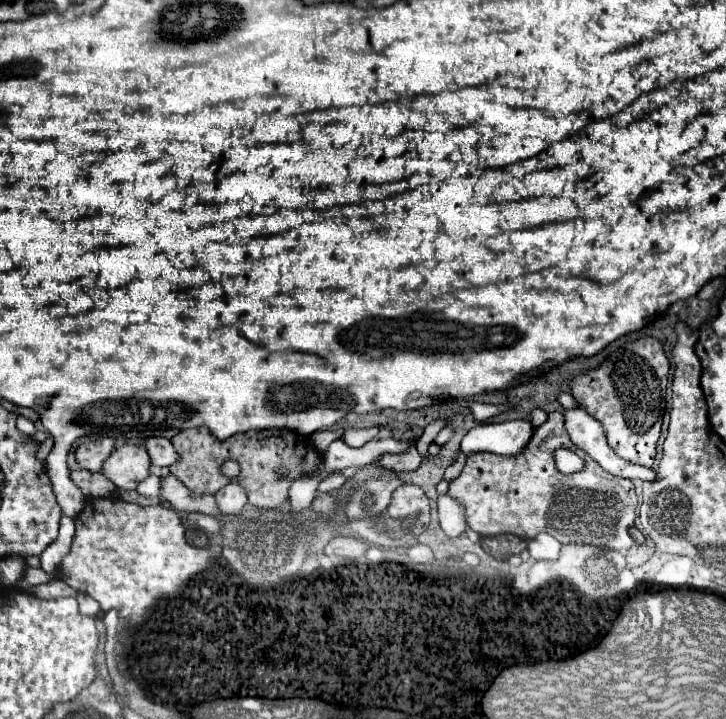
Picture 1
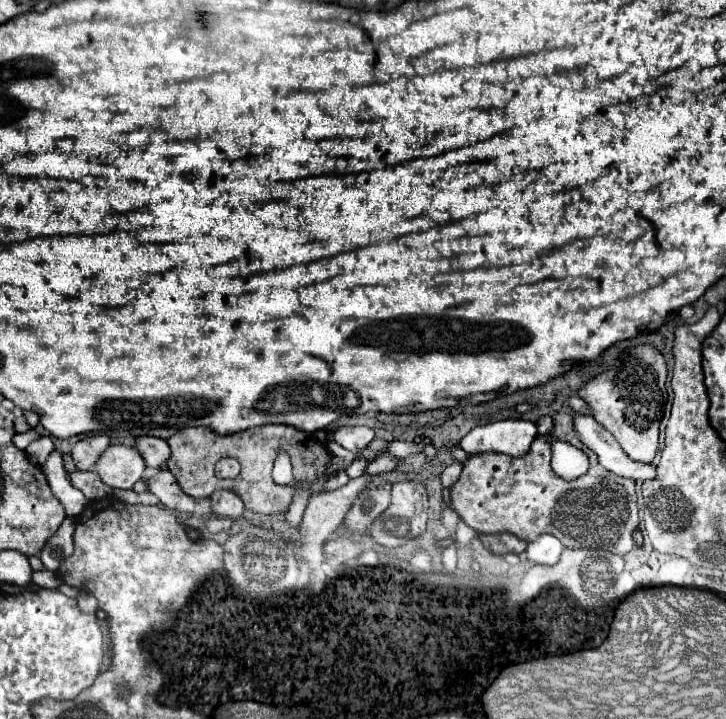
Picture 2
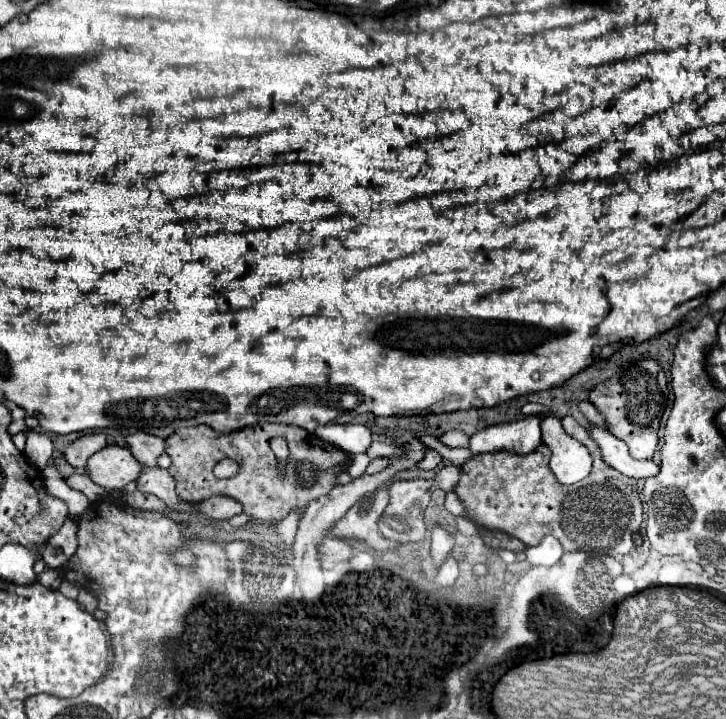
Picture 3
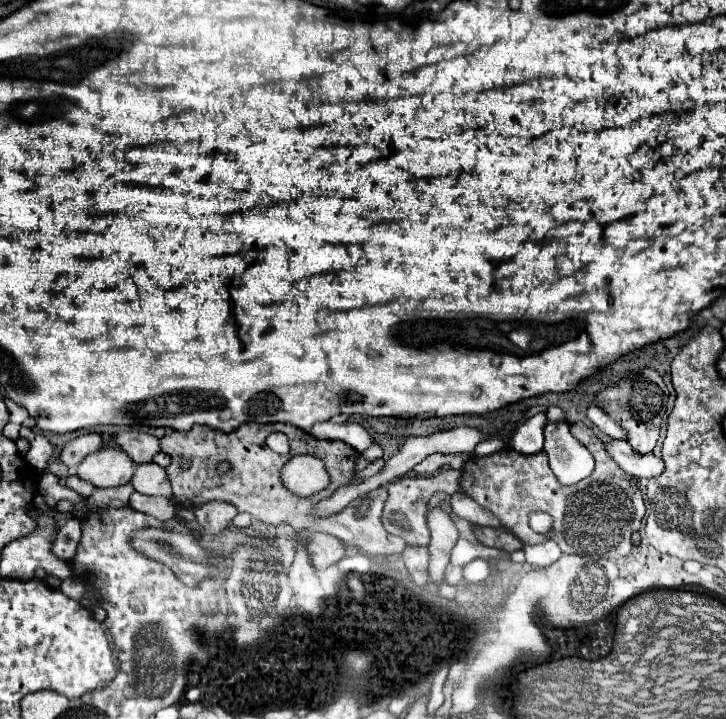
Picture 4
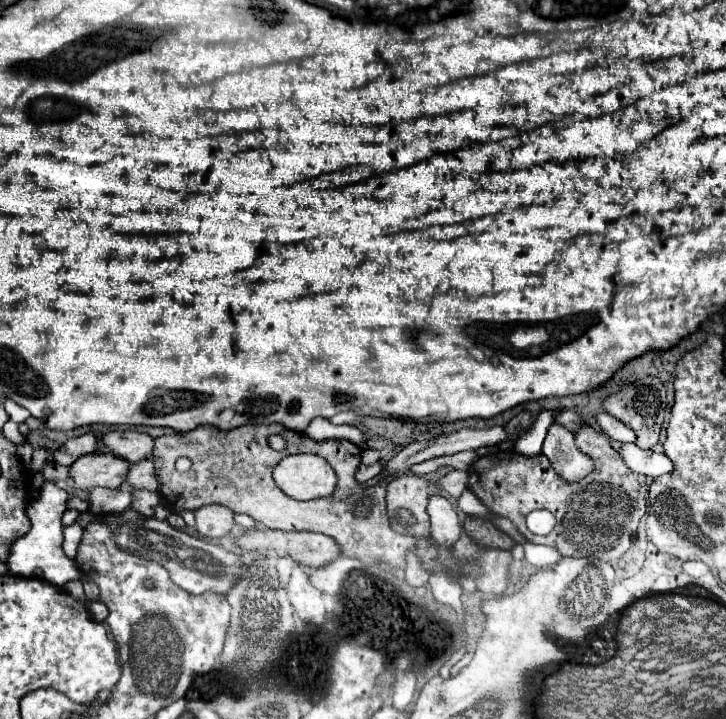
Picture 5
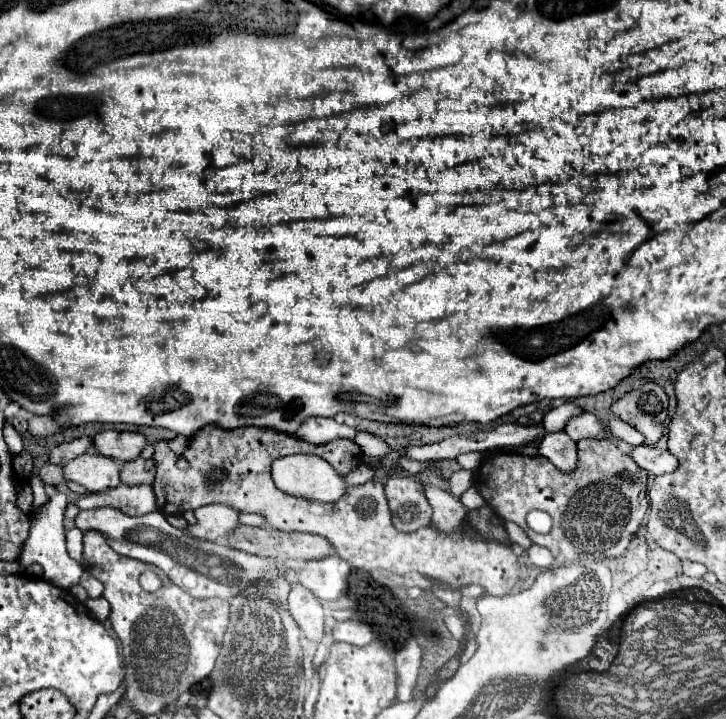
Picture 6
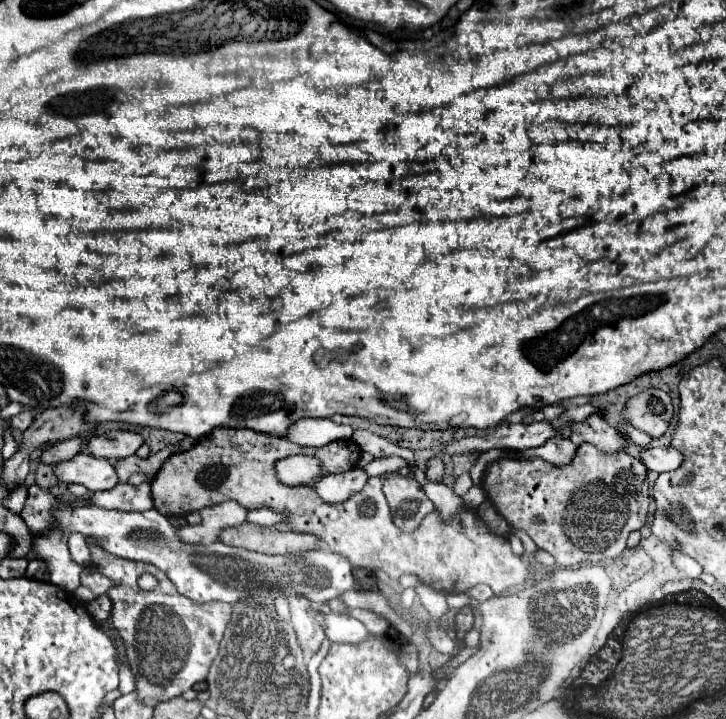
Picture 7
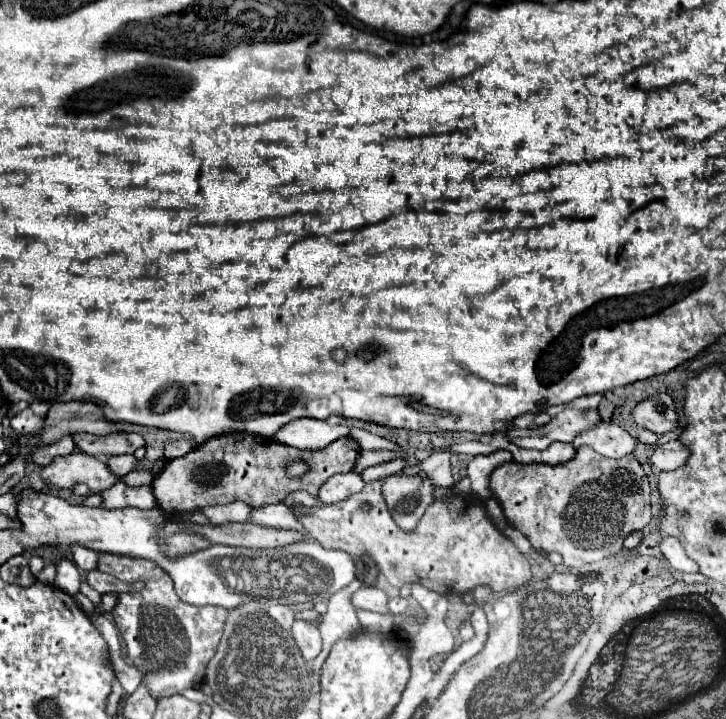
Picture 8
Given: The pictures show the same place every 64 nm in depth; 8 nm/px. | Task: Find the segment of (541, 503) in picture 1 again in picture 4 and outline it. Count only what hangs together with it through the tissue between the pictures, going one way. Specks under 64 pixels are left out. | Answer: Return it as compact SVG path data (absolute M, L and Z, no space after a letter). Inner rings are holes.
M570 422L568 426L572 436L584 444L596 460L596 468L588 480L574 486L562 486L552 474L544 452L524 456L514 450L502 450L492 456L474 456L464 464L460 484L462 494L470 496L484 510L494 514L500 524L524 544L540 544L544 538L552 538L566 554L620 558L632 550L630 536L640 528L644 518L644 498L638 480L616 466L616 462L606 454L604 442L592 428L582 422ZM532 512L546 512L552 516L554 522L548 534L536 534L528 526L528 516Z

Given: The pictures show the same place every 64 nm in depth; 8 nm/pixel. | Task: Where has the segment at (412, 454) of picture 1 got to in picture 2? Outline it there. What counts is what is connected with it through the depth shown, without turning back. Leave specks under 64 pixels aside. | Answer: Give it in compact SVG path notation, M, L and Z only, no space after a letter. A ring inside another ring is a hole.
M382 454L376 456L370 464L368 464L368 474L380 474L380 472L390 472L398 468L398 460L392 454Z

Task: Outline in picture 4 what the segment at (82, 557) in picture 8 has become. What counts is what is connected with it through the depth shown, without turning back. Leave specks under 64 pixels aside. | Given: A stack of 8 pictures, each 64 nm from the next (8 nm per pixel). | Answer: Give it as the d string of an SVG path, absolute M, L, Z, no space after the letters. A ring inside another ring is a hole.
M70 518L64 526L58 528L52 544L52 554L62 560L72 560L78 548L78 540L80 540L80 522L76 518Z

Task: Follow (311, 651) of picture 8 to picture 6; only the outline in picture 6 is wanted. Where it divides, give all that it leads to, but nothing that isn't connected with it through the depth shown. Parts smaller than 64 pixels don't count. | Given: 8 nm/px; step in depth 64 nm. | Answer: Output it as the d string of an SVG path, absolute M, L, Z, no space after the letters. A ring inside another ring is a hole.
M296 588L290 592L290 614L296 620L296 624L302 628L302 632L306 634L308 640L312 642L320 642L324 636L324 608L320 604L320 600L314 600L314 596L308 592L302 600L304 592L298 592Z

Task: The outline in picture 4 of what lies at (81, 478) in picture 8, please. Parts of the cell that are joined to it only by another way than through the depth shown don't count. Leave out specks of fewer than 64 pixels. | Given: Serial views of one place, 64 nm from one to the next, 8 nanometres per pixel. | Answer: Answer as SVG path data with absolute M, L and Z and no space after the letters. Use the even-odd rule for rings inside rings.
M102 448L88 454L78 466L76 474L82 480L92 482L96 488L114 488L128 484L136 470L136 462L124 454L120 448Z

